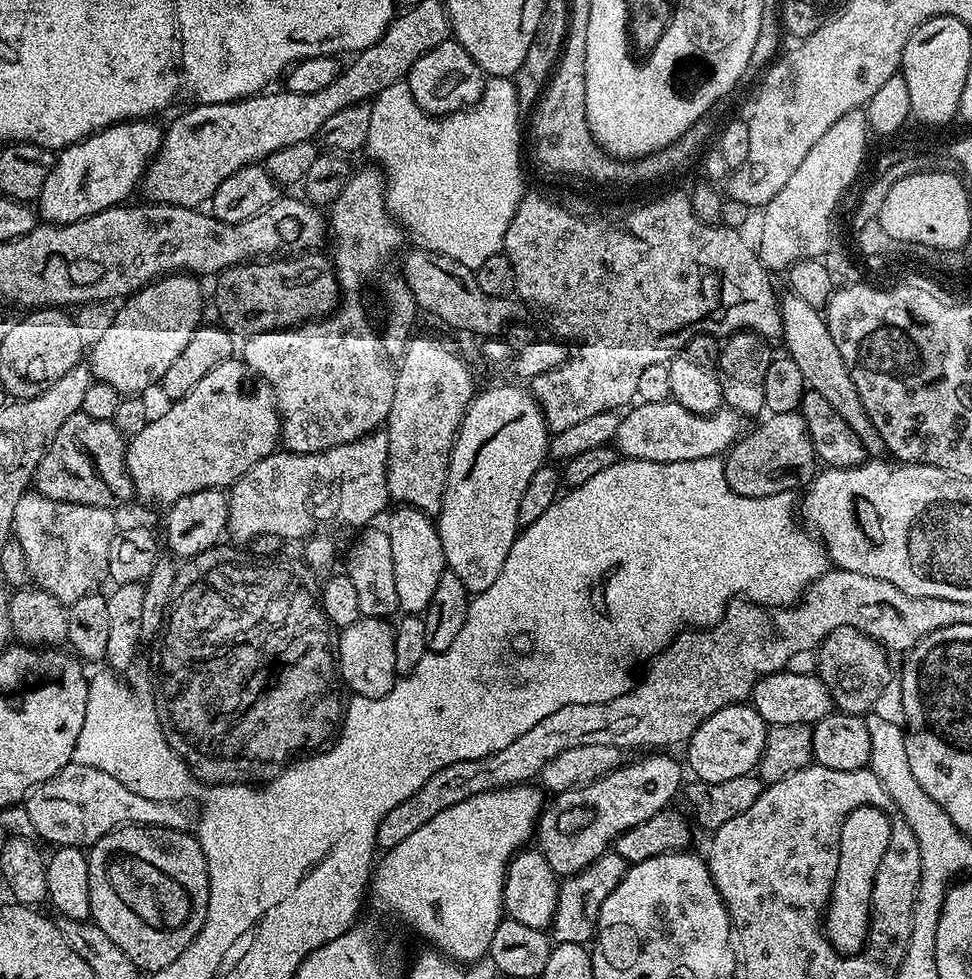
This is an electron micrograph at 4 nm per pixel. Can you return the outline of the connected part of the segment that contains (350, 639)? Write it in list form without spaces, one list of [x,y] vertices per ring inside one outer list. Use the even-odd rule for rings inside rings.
[[[364,616],[346,626],[338,636],[338,672],[357,696],[382,698],[396,685],[398,673],[394,660],[395,627],[379,616]]]

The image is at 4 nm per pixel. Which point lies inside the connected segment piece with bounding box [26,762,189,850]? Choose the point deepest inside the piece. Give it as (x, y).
(75, 809)

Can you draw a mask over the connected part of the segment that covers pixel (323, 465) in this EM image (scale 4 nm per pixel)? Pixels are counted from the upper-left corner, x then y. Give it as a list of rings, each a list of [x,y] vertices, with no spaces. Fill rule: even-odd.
[[[377,430],[371,436],[325,452],[271,452],[231,485],[227,493],[227,535],[251,542],[268,535],[278,535],[284,542],[311,537],[317,531],[316,484],[341,484],[344,487],[341,518],[355,530],[371,525],[375,521],[372,519],[390,504],[387,431]]]

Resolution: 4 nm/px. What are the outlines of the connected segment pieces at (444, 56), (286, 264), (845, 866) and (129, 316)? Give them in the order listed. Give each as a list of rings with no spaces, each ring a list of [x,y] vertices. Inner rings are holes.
[[[449,38],[414,62],[406,82],[410,86],[410,94],[414,94],[414,102],[418,102],[421,110],[429,116],[448,116],[452,112],[463,112],[465,108],[480,102],[484,97],[486,77],[474,58],[462,50],[456,39]]]
[[[315,251],[306,252],[303,254],[293,254],[287,258],[264,258],[259,262],[249,262],[246,264],[236,264],[232,268],[228,268],[224,272],[219,273],[218,279],[215,281],[216,284],[216,312],[220,315],[219,323],[223,327],[227,328],[229,332],[233,334],[239,334],[241,337],[247,338],[254,334],[262,334],[263,332],[276,332],[280,328],[294,328],[298,324],[307,324],[313,320],[319,320],[321,318],[327,318],[336,311],[341,299],[342,293],[340,290],[340,281],[336,278],[336,269],[333,261],[328,260],[324,256],[316,256]]]
[[[860,805],[842,824],[839,835],[838,870],[825,909],[824,929],[829,942],[842,956],[855,956],[863,951],[871,929],[873,884],[878,866],[885,857],[892,829],[891,817],[877,805]]]
[[[169,274],[127,297],[116,317],[97,338],[96,345],[93,348],[91,345],[86,364],[93,377],[121,394],[144,394],[151,384],[152,387],[159,385],[166,369],[182,354],[190,338],[194,338],[194,330],[201,327],[204,296],[200,293],[200,284],[191,274]]]

